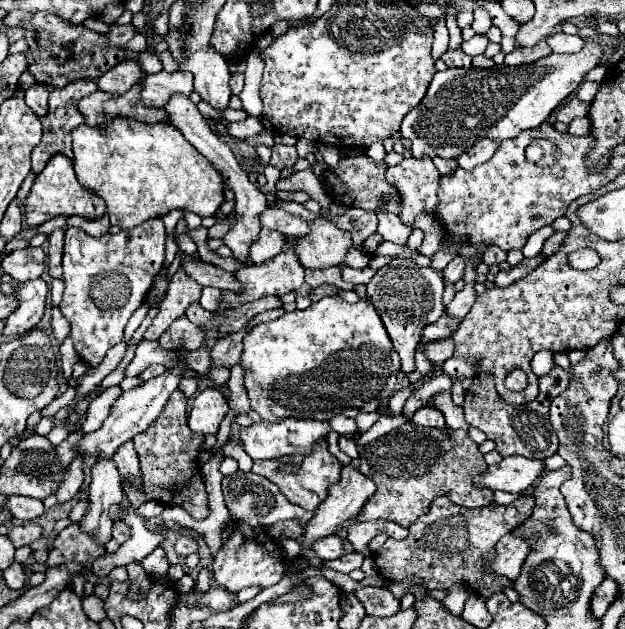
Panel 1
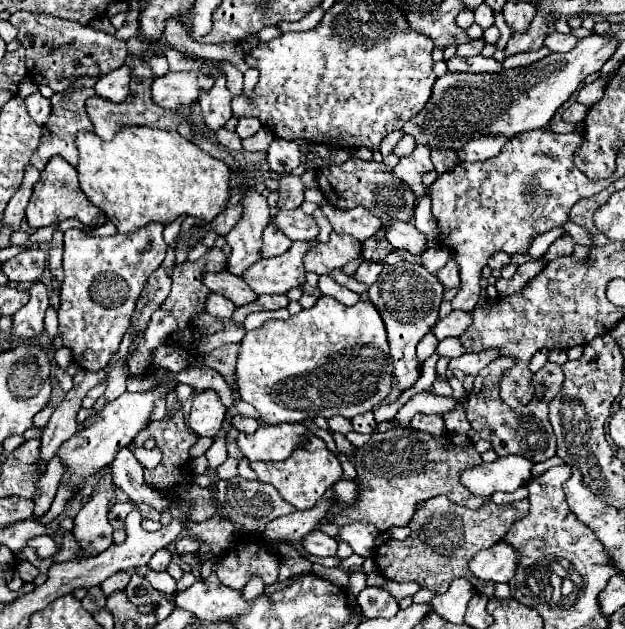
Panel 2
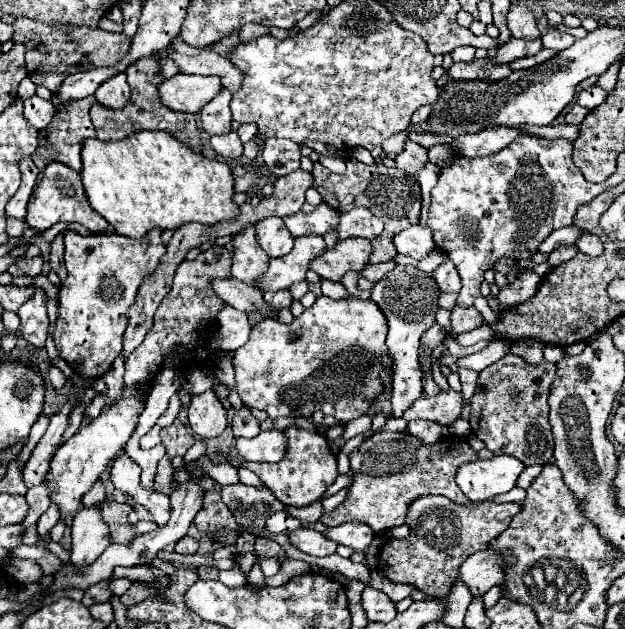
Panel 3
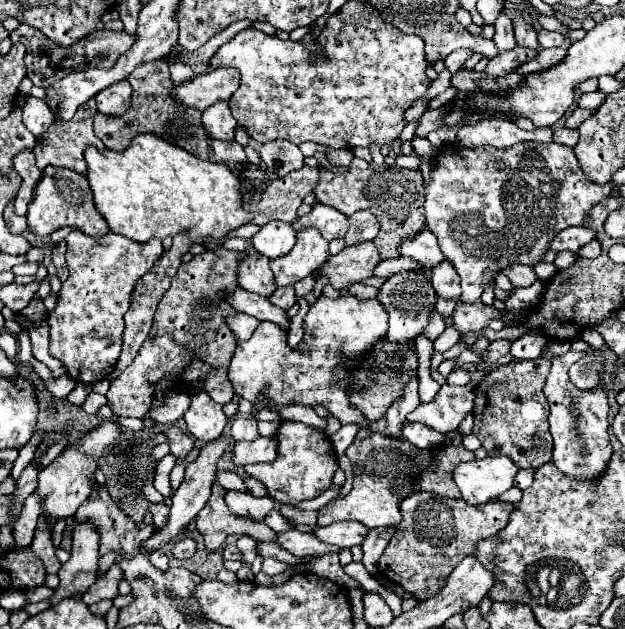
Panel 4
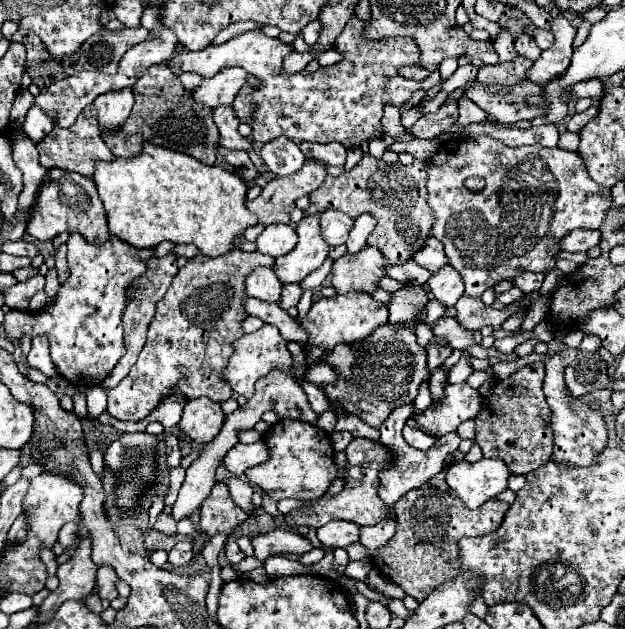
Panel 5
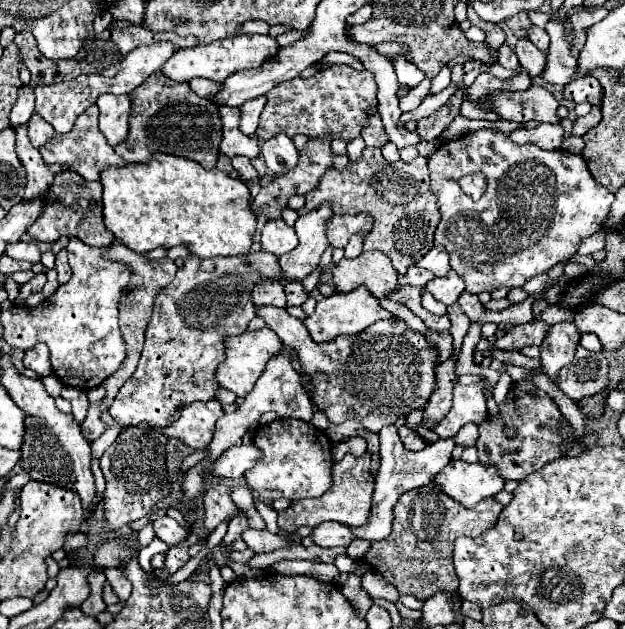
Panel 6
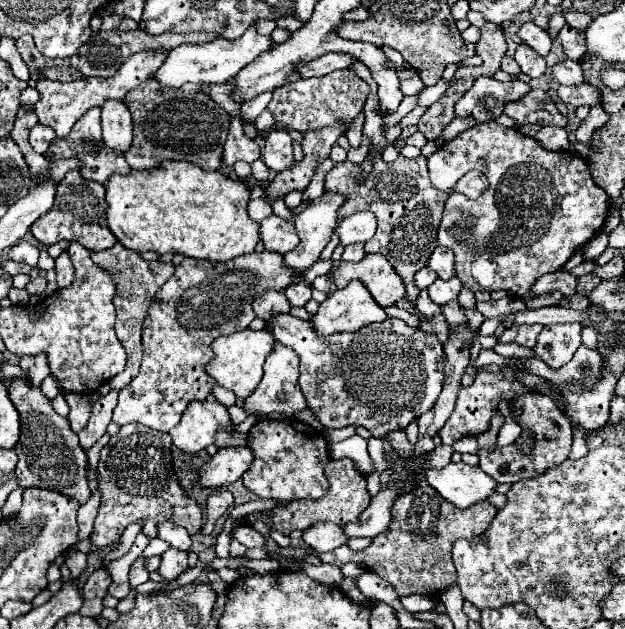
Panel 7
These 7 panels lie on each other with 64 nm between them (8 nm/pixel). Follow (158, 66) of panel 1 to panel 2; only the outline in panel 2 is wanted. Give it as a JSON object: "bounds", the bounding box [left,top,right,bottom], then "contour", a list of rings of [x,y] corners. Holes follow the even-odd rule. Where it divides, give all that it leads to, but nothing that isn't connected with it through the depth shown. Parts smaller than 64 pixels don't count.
{"bounds":[150,56,170,76],"contour":[[[154,56],[154,58],[150,58],[150,68],[156,72],[156,76],[164,76],[164,74],[168,74],[170,72],[170,68],[168,68],[168,62],[166,62],[166,58],[164,56]]]}

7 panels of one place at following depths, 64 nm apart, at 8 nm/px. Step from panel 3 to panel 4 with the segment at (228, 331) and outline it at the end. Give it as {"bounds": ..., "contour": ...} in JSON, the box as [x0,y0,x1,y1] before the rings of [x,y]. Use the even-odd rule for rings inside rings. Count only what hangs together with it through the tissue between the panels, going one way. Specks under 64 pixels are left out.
{"bounds":[226,314,260,340],"contour":[[[236,314],[232,318],[226,320],[228,326],[232,328],[232,332],[236,334],[236,340],[246,340],[248,336],[252,336],[252,332],[256,330],[256,326],[260,324],[258,318],[252,318],[252,316],[246,316],[246,314]]]}

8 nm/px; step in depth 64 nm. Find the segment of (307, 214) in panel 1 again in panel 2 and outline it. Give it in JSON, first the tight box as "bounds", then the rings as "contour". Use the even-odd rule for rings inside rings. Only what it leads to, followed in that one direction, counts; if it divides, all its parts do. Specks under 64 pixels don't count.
{"bounds":[314,210,332,242],"contour":[[[316,210],[316,212],[314,212],[314,218],[316,218],[318,224],[320,224],[320,236],[318,236],[318,240],[320,240],[320,242],[328,242],[328,236],[330,236],[330,232],[332,232],[332,226],[330,226],[328,218],[322,214],[322,210]]]}

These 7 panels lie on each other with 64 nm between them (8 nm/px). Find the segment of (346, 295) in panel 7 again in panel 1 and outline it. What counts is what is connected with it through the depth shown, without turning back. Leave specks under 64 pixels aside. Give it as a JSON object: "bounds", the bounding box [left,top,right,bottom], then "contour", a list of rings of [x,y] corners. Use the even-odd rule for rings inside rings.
{"bounds":[240,296,400,422],"contour":[[[324,296],[322,300],[314,302],[310,308],[306,310],[296,310],[296,312],[286,312],[282,318],[266,322],[266,324],[258,324],[254,326],[246,336],[244,336],[244,354],[240,358],[240,366],[244,370],[244,388],[246,394],[250,398],[252,408],[260,414],[262,420],[268,422],[278,422],[284,418],[298,418],[298,420],[330,420],[336,414],[344,414],[348,418],[356,418],[360,412],[376,412],[380,406],[386,404],[386,400],[392,396],[392,392],[396,390],[396,376],[400,372],[400,358],[396,356],[396,352],[392,352],[392,342],[388,340],[386,328],[378,316],[378,312],[374,310],[374,306],[370,302],[356,302],[356,304],[348,304],[338,296]]]}

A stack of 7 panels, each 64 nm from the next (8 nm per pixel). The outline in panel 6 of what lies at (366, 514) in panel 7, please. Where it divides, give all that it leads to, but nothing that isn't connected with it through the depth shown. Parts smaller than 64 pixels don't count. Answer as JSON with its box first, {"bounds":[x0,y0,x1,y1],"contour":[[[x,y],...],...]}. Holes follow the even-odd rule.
{"bounds":[350,420,454,542],"contour":[[[400,420],[400,424],[392,424],[392,428],[380,430],[380,474],[376,478],[376,488],[374,488],[374,496],[372,496],[372,512],[370,512],[370,518],[366,524],[362,524],[358,528],[350,528],[356,538],[364,538],[368,542],[384,540],[392,532],[392,508],[394,508],[396,500],[412,488],[430,484],[432,476],[450,462],[450,452],[454,448],[454,440],[440,438],[423,450],[406,450],[400,444],[400,438],[396,436],[396,428],[400,428],[404,422],[406,420]]]}

